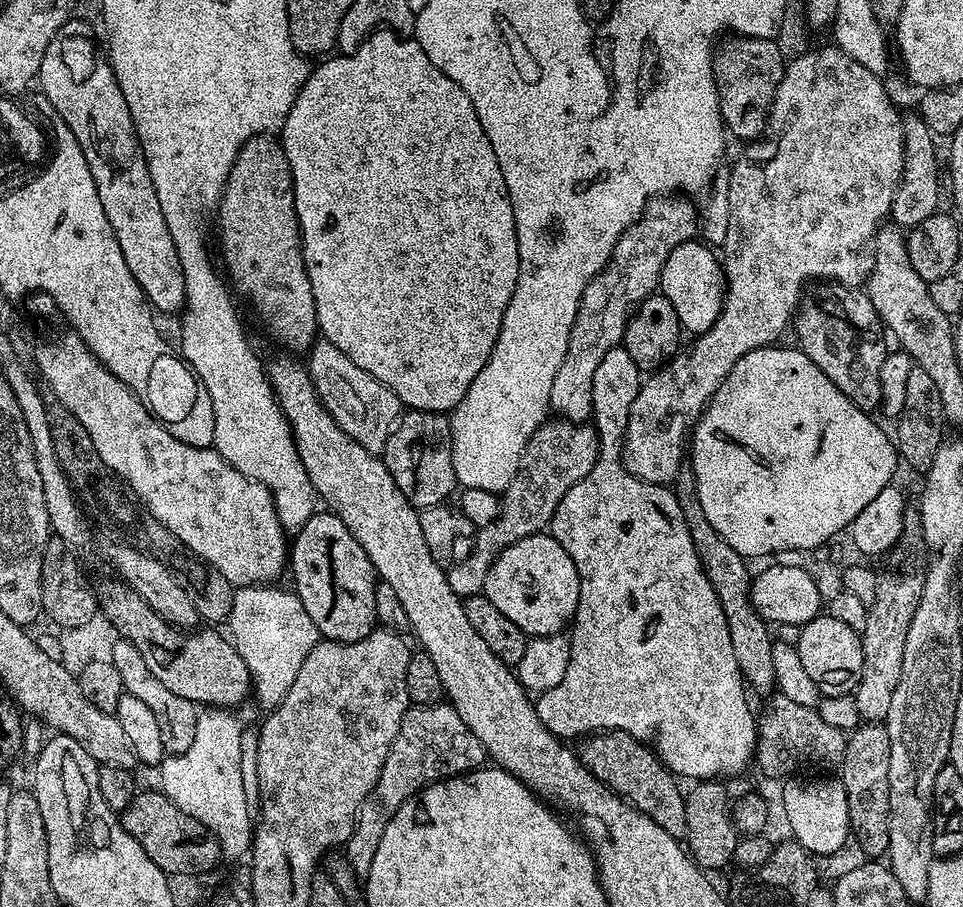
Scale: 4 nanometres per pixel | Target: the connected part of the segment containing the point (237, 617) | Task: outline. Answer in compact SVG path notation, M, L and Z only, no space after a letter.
M280 586L236 588L226 621L227 635L252 675L254 700L256 696L264 710L277 708L282 698L286 698L290 686L294 686L294 678L298 678L298 670L302 670L302 662L306 662L306 654L322 639L295 591L276 587Z

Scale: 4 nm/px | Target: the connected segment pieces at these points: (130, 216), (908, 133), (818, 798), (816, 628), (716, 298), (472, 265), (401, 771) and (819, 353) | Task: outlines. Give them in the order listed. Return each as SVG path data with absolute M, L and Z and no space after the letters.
M76 19L63 24L50 46L46 46L38 85L44 91L41 92L43 99L54 106L56 115L64 119L78 146L82 146L82 154L86 154L90 178L94 178L102 210L106 210L106 218L110 218L110 226L116 231L118 246L122 246L122 258L126 258L130 274L134 274L157 313L179 313L186 298L182 262L178 262L174 238L170 238L170 230L166 230L166 218L136 136L137 129L107 55L103 51L96 52L87 26Z
M905 111L902 119L902 134L904 135L904 165L902 178L898 182L898 190L894 190L894 202L890 213L893 225L904 230L920 227L926 218L930 218L941 207L940 180L942 184L942 156L936 153L937 137L933 135L930 126L923 121L919 111Z
M816 778L814 780L792 780L789 779L783 788L783 802L784 807L786 809L786 813L788 815L788 823L792 827L792 832L794 834L793 839L796 841L797 844L802 845L804 849L809 852L809 855L812 856L830 856L838 851L840 851L844 844L847 842L849 843L851 837L851 828L849 826L849 802L846 800L846 792L844 788L844 784L838 778Z
M819 614L799 629L794 640L798 658L802 658L802 667L814 678L821 697L846 696L855 693L862 678L862 642L861 633L850 630L838 618Z
M690 239L670 254L660 275L659 291L678 314L681 329L697 336L710 330L724 307L726 281L719 257L707 243Z
M381 30L373 32L364 43L358 46L358 50L347 54L336 54L332 57L334 57L333 60L330 60L331 58L321 59L319 61L321 64L317 68L315 65L309 71L298 98L294 98L294 106L290 106L290 114L282 129L284 153L290 162L290 174L294 182L294 206L300 223L300 245L304 251L304 265L306 266L306 274L310 278L310 290L314 290L316 326L323 339L338 346L338 350L342 350L342 354L346 354L350 358L350 362L354 362L354 366L366 370L367 374L389 387L404 406L417 412L448 414L458 406L458 402L462 402L462 398L466 398L466 390L470 390L470 382L474 382L474 378L478 378L478 370L482 370L482 366L486 366L486 362L498 342L498 334L502 330L502 318L506 314L506 306L510 306L510 298L514 294L514 286L518 282L518 266L520 265L518 234L514 226L514 210L510 202L510 194L506 190L506 178L502 178L502 166L498 166L494 146L490 146L490 138L486 138L486 130L482 130L482 122L478 122L478 114L474 114L474 106L470 102L470 98L466 98L466 90L462 90L462 86L458 86L453 80L446 78L446 74L442 74L442 70L438 70L438 66L434 66L434 62L430 62L430 58L426 58L426 50L422 50L422 46L416 39L405 38L391 30Z
M441 702L409 707L386 754L382 774L366 802L362 802L354 834L350 834L346 845L348 865L357 877L367 877L370 862L374 862L374 854L378 851L378 842L382 842L382 830L386 830L390 818L394 818L402 802L416 795L427 784L435 784L450 776L462 776L481 767L485 760L484 747L478 738L474 738L474 734L470 734L470 726L458 718L458 710L454 710L451 704Z
M816 282L807 289L806 295L801 299L800 307L796 309L794 317L794 332L796 328L796 340L800 351L842 390L864 412L875 413L880 407L882 390L880 389L880 375L882 374L882 362L889 354L886 329L880 321L880 315L874 310L867 291L856 286L838 284L835 282Z

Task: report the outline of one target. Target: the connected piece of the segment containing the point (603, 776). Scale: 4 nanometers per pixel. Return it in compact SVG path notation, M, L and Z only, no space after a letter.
M622 731L593 733L587 737L578 750L580 760L588 768L588 772L607 785L612 792L618 793L624 800L632 803L636 809L654 818L658 826L676 839L683 839L687 835L686 814L683 789L679 788L679 781L667 767L659 760L655 751L647 744L636 740L632 735Z

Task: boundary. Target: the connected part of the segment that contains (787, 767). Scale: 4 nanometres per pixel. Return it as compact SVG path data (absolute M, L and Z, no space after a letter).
M776 694L771 697L768 709L758 720L756 733L755 763L765 768L769 777L784 778L795 770L799 764L832 764L839 765L844 759L845 733L834 730L815 708L801 706L791 698Z

